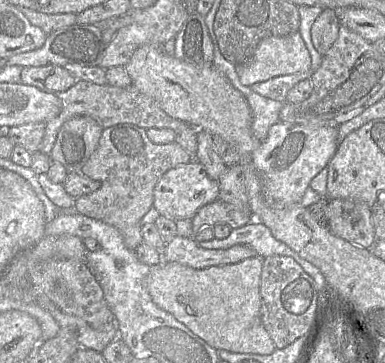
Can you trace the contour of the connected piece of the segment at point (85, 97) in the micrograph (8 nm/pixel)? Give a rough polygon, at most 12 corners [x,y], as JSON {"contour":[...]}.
{"contour":[[76,80],[57,92],[58,116],[45,123],[41,152],[50,154],[70,118],[169,128],[187,123],[167,115],[150,96]]}

